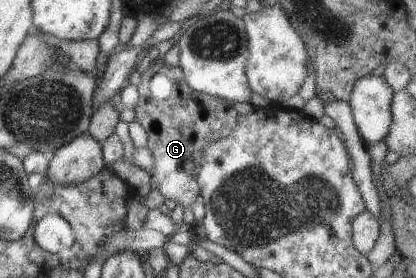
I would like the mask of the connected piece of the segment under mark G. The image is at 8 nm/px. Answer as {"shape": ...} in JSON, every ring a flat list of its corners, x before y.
{"shape":[[156,59,145,72,141,73,141,82,137,90,139,102,135,107,135,121,138,121,148,133,147,148,154,158,151,177,153,186,157,187,166,199,173,199,176,204,180,203,184,207,191,206,200,194,197,172,204,161,202,149,210,143,228,137,238,125,239,113,231,101,194,91,187,84,182,69,179,66,168,65,164,60]]}

